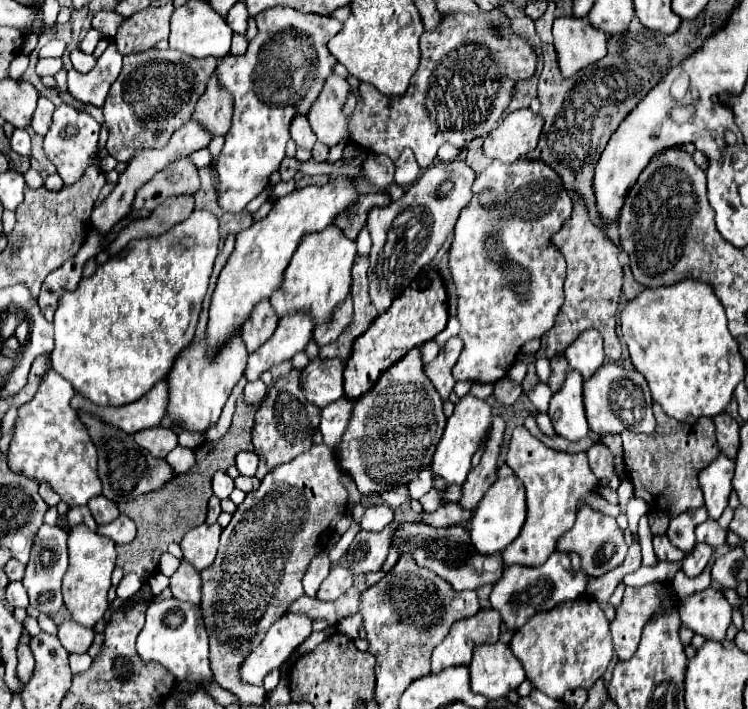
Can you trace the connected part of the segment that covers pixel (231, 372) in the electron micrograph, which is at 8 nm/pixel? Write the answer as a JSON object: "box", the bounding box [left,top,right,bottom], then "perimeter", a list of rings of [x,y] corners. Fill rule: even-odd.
{"box":[165,333,247,433],"perimeter":[[[241,333],[235,335],[225,349],[217,355],[215,363],[207,363],[203,359],[205,351],[205,339],[199,345],[189,345],[183,349],[183,353],[177,357],[167,383],[169,383],[169,401],[165,409],[165,417],[173,421],[175,431],[187,431],[187,433],[205,433],[211,427],[217,425],[217,419],[223,411],[225,401],[229,399],[233,387],[239,383],[239,379],[245,373],[247,367],[247,351],[241,343]]]}

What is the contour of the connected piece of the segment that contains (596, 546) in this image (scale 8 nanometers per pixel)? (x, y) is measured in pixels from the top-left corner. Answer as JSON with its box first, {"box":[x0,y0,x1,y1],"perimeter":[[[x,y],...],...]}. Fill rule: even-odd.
{"box":[557,507,627,577],"perimeter":[[[581,507],[577,513],[577,521],[575,521],[573,529],[565,537],[559,539],[557,551],[577,553],[581,559],[581,571],[585,571],[589,577],[599,577],[599,575],[603,575],[603,573],[607,573],[607,571],[611,571],[623,563],[627,547],[625,547],[623,533],[617,527],[613,517],[597,513],[589,507]]]}

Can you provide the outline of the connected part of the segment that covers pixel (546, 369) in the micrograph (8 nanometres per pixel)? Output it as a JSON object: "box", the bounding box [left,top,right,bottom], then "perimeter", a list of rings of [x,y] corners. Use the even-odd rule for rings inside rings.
{"box":[535,359,553,385],"perimeter":[[[537,359],[535,365],[537,365],[537,375],[539,375],[539,379],[541,379],[545,385],[549,385],[549,379],[551,379],[551,373],[553,373],[549,361],[545,361],[545,359]]]}

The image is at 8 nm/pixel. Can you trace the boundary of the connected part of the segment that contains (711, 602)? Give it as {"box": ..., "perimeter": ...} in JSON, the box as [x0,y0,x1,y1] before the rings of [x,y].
{"box":[679,587,731,641],"perimeter":[[[715,587],[681,599],[679,615],[681,627],[687,627],[695,635],[703,635],[705,639],[713,641],[723,641],[725,631],[731,625],[731,605]]]}

